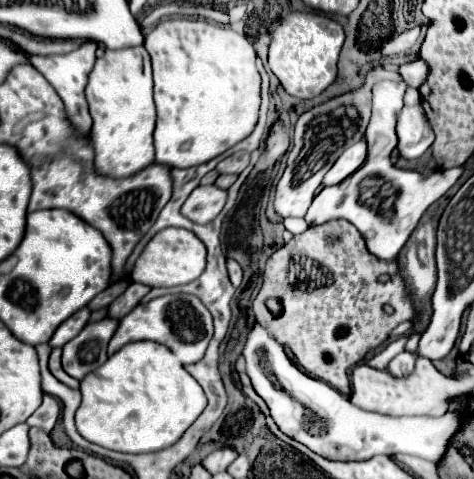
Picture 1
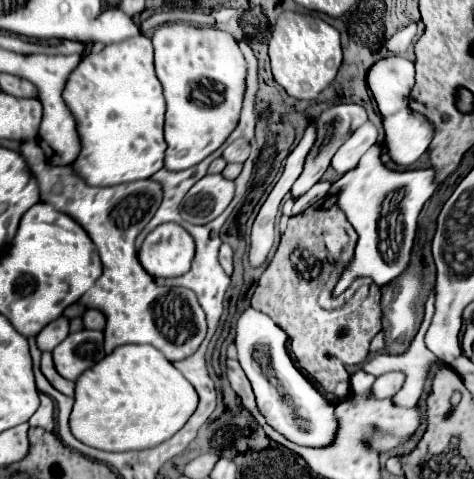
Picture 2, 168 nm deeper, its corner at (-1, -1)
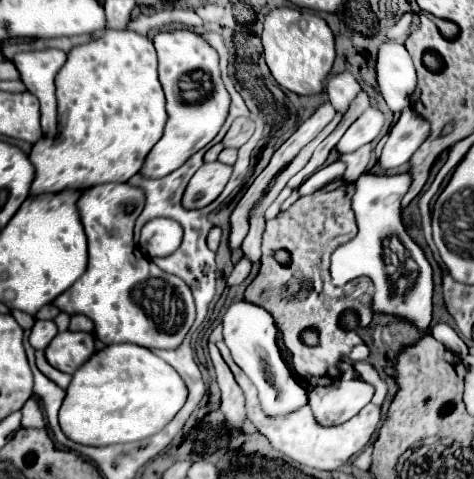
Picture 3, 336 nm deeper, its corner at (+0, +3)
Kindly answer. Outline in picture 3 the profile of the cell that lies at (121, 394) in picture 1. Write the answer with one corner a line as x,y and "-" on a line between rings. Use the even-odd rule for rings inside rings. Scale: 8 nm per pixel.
111,344
111,346
105,346
101,350
97,350
75,374
73,374
73,380
67,388
67,396
63,400
63,406
59,410
59,424
63,428
63,432
67,434
67,438
79,442
79,444
89,444
89,446
111,446
111,444
125,444
125,442
137,442
137,440
143,440
151,434
157,434
159,430
163,430
163,426
167,426
171,422
171,418
175,418
175,414
183,408
187,400
187,386
183,382
183,378
179,376
179,372
169,366
163,358
159,358
157,354
153,354
149,348
141,348
139,344

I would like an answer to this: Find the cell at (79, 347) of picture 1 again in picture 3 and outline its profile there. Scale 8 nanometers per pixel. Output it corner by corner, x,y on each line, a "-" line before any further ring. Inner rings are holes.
59,332
45,352
53,368
73,374
91,354
95,354
95,336
91,332

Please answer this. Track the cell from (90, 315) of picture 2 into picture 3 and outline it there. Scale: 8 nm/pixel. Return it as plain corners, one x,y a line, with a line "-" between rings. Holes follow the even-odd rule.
77,314
71,318
71,324
69,324
69,330
83,330
83,332
93,332
95,324
91,324
91,320
83,314

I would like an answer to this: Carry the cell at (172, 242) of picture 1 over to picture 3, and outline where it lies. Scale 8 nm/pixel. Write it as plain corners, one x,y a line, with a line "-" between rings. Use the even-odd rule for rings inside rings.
171,218
149,220
141,230
139,248
147,258
171,256
183,242
183,228

